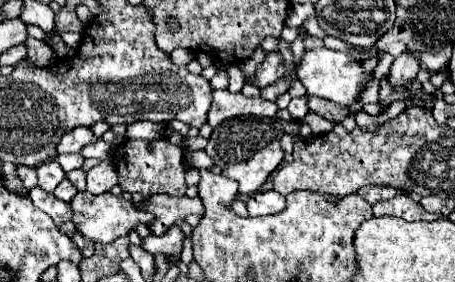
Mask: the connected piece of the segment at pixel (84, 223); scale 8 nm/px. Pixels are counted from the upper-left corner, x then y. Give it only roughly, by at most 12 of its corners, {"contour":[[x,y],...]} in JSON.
{"contour":[[104,192],[72,200],[76,230],[90,242],[114,242],[152,216]]}

